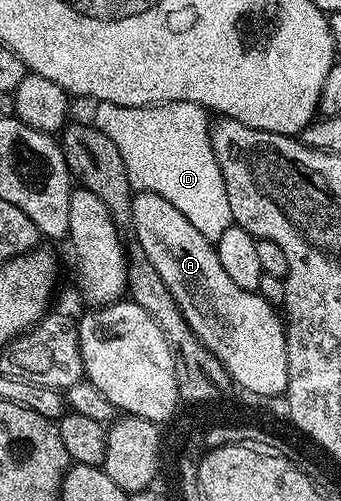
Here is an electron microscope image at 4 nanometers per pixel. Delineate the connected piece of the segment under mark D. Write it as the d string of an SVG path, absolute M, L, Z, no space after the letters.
M99 102L94 107L93 123L115 143L117 150L121 150L121 158L135 192L159 194L165 198L165 202L177 206L177 210L181 210L181 214L193 222L194 228L201 230L201 234L205 234L205 238L212 242L219 240L221 234L231 228L233 221L229 210L229 194L225 194L225 178L221 178L221 166L217 166L217 158L213 154L211 124L206 108L193 102L150 104L140 108Z

